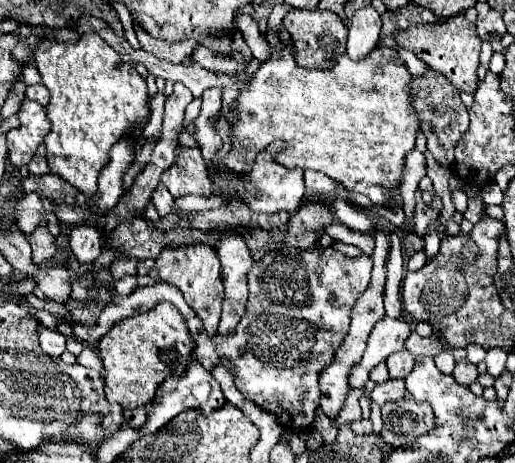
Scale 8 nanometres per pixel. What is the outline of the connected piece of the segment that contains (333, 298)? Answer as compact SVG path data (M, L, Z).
M332 246L310 250L272 250L262 260L254 262L248 280L250 298L246 314L228 336L208 338L200 326L200 318L192 314L192 308L184 302L180 290L166 282L136 288L128 296L116 296L114 302L102 310L94 328L76 324L72 330L80 342L96 342L112 328L114 322L124 320L138 310L150 310L160 300L168 300L184 316L196 344L194 354L206 370L212 370L222 358L230 358L236 364L236 388L244 394L244 398L256 402L276 418L288 420L286 424L294 432L306 432L314 422L316 408L320 406L320 372L330 366L336 350L348 334L350 310L364 288L368 288L370 270L370 256L362 254L358 258L348 258Z

